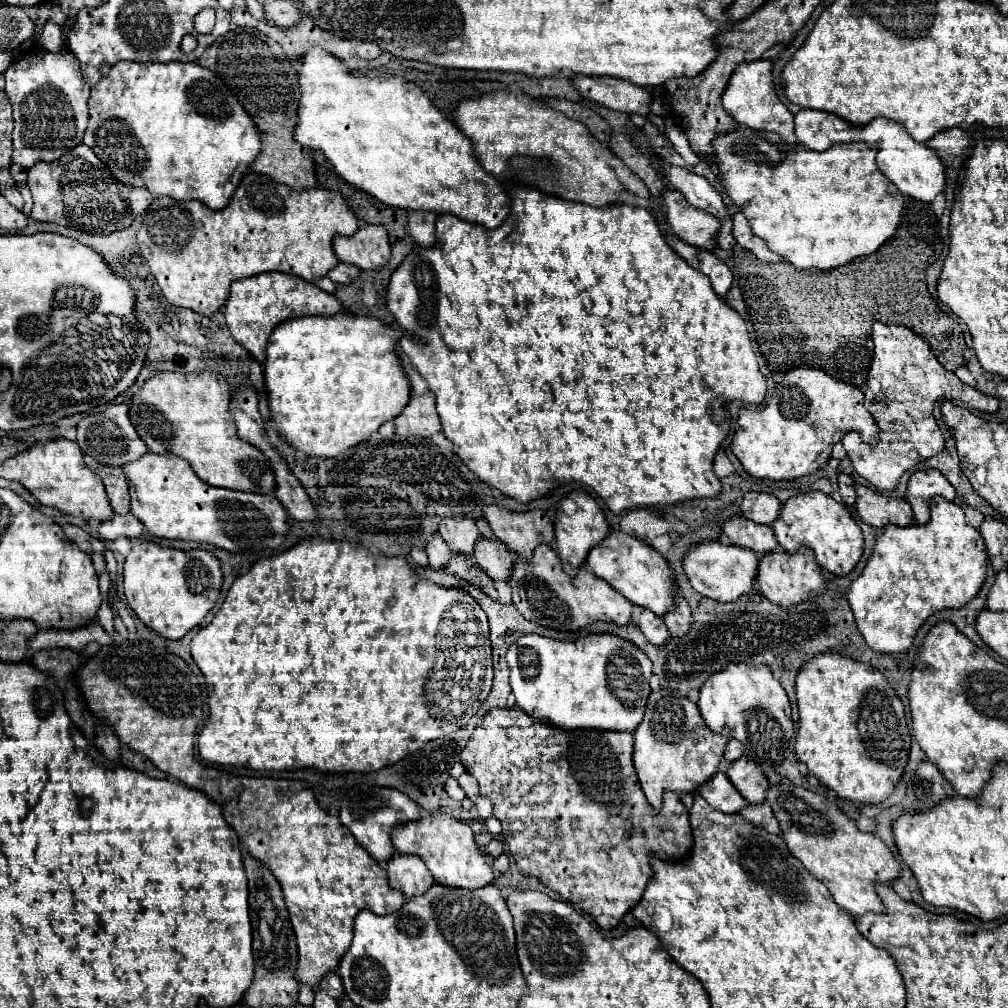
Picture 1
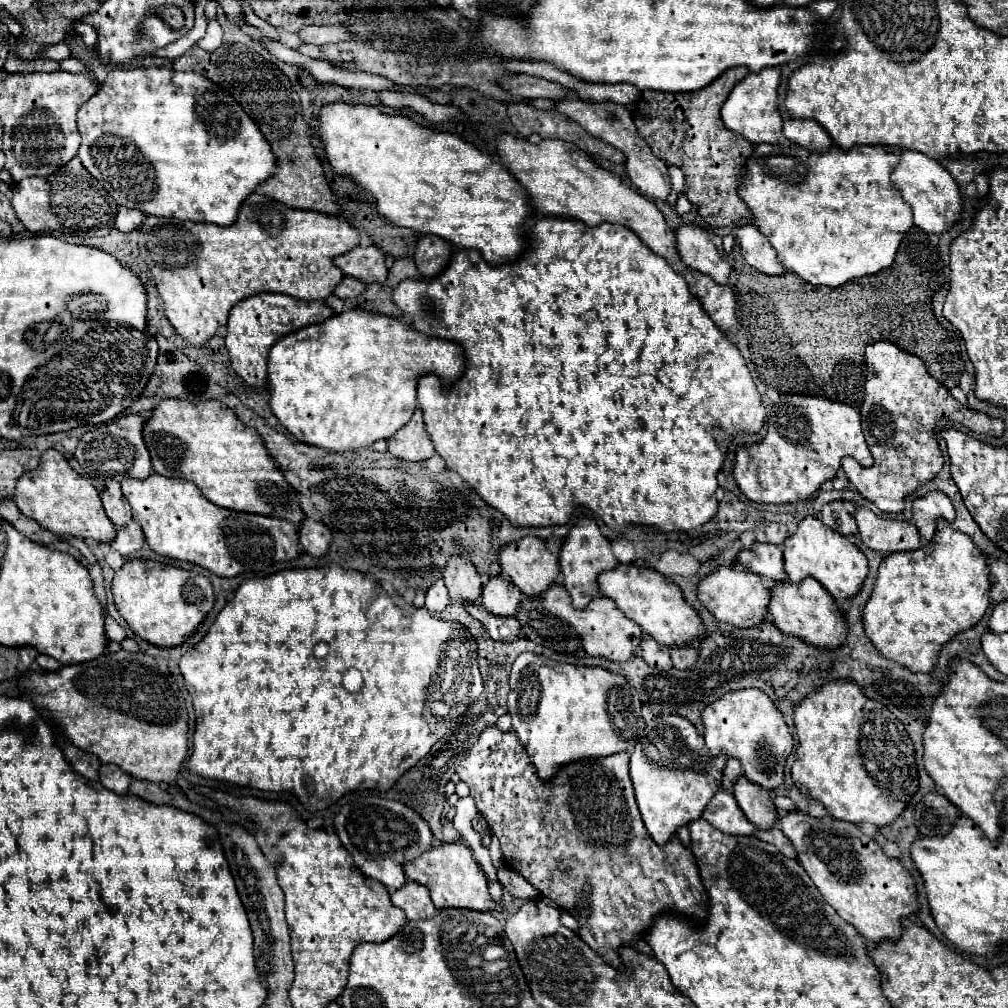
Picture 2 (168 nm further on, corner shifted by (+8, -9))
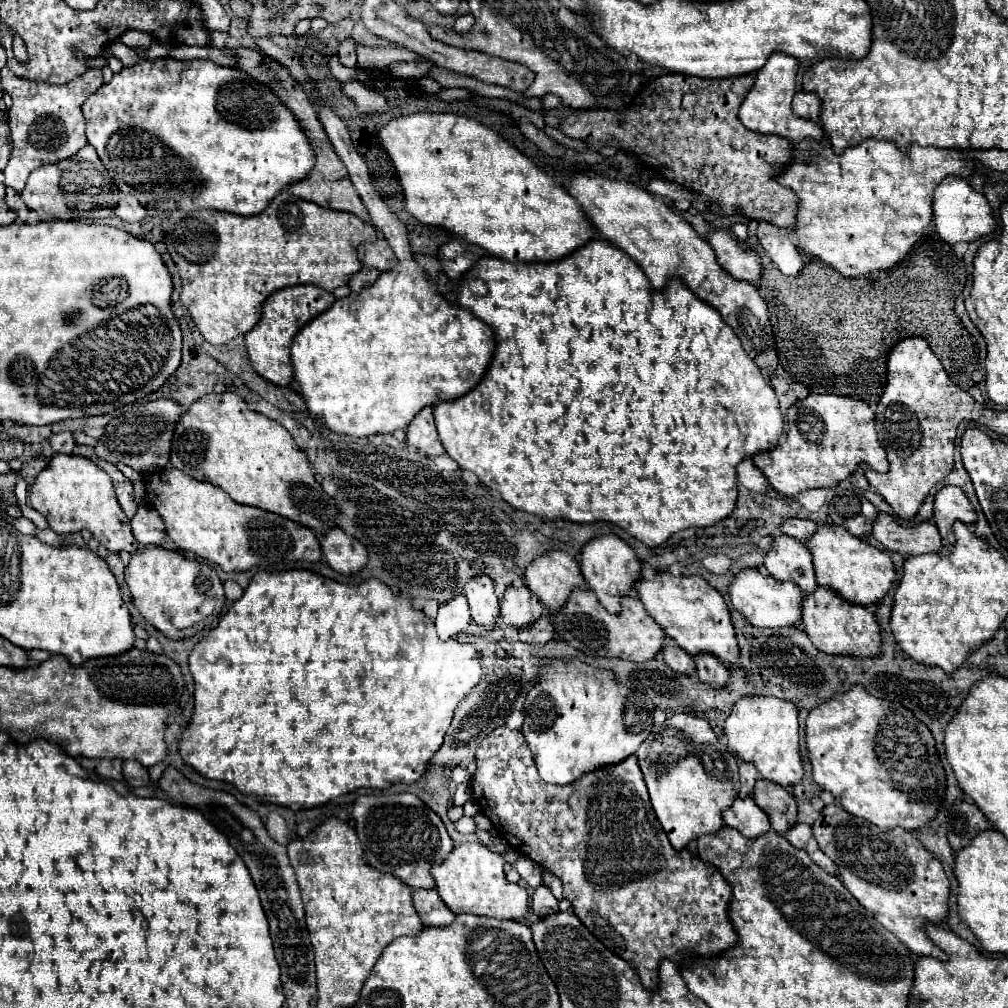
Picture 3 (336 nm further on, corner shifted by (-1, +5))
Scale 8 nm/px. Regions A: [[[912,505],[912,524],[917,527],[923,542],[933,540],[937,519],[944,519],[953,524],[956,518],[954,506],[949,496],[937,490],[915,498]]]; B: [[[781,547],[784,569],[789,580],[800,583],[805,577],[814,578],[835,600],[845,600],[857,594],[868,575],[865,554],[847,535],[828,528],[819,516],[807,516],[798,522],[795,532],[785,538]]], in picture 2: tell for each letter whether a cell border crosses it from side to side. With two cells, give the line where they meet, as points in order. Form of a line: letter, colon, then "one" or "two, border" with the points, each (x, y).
A: one
B: one

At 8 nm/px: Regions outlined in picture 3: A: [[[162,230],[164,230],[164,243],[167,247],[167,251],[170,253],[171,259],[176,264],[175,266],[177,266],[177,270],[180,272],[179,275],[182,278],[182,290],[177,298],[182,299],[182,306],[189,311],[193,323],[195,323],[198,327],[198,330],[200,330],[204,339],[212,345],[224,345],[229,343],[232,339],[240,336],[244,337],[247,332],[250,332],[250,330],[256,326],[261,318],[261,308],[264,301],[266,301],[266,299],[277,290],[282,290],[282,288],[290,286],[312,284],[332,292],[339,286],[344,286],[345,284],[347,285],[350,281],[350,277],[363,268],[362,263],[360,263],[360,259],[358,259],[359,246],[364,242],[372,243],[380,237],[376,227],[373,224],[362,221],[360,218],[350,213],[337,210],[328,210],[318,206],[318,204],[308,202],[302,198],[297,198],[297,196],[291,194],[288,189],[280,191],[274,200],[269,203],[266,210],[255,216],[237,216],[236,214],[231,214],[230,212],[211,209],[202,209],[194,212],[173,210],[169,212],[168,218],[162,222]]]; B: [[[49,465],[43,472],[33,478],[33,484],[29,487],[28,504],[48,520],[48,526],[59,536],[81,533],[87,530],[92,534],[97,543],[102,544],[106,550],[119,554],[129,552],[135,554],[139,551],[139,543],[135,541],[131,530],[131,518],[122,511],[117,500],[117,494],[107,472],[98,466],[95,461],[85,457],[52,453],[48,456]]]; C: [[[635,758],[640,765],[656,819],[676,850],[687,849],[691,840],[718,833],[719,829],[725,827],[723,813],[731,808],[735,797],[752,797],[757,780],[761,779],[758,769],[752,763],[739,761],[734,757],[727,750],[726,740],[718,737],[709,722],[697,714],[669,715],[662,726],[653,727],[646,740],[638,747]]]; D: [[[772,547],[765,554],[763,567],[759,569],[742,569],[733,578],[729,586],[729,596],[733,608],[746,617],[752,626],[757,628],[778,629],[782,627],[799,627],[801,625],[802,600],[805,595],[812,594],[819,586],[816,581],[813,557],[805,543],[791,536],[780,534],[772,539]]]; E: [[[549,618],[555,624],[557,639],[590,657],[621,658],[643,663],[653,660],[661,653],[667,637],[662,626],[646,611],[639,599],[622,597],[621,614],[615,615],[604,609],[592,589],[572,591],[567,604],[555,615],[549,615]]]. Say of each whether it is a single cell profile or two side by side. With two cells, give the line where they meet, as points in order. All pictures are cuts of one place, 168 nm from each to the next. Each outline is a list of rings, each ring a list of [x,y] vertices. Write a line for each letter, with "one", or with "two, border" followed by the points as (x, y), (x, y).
A: one
B: one
C: two, border (739, 761), (739, 779), (739, 796)
D: two, border (761, 569), (778, 579), (791, 580), (805, 594)
E: one

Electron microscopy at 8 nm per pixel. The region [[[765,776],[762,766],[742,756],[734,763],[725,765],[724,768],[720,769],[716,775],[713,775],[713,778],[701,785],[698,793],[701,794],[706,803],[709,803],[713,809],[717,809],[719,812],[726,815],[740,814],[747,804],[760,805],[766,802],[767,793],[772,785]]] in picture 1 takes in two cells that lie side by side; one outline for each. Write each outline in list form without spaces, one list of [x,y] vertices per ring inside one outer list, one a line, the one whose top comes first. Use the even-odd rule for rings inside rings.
[[[740,757],[734,763],[725,765],[727,776],[748,804],[760,805],[766,802],[769,788],[772,787],[762,766],[747,757]]]
[[[725,768],[720,769],[713,778],[701,785],[698,793],[713,809],[726,815],[740,814],[748,804],[731,783]]]

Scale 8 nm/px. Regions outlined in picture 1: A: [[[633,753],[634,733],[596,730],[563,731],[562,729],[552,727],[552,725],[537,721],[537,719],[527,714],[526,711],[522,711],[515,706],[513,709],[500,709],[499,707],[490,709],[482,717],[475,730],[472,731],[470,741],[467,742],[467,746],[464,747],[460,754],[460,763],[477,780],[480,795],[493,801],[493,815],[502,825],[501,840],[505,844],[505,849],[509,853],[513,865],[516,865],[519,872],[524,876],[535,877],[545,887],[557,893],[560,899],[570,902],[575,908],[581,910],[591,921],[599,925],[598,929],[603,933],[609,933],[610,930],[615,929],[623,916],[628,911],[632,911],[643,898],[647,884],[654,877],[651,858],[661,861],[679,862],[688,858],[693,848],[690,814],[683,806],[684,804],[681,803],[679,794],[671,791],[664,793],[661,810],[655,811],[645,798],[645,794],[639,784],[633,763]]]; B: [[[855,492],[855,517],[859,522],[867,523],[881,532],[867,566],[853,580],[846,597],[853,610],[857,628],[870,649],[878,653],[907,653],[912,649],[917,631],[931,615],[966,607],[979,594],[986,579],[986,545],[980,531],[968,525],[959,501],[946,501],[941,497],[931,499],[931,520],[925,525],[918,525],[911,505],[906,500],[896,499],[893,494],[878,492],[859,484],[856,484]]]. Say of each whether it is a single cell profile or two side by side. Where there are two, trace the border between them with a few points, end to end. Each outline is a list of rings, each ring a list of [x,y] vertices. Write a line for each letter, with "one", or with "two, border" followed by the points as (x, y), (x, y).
A: one
B: two, border (915, 524), (912, 523), (906, 526), (887, 524), (880, 530)

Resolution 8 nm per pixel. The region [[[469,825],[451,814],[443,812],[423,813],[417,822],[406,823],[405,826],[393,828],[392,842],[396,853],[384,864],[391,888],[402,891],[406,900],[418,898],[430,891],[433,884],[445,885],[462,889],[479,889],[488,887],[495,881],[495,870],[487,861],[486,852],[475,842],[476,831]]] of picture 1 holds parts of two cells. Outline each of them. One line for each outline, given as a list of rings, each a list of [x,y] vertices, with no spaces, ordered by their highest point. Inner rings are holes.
[[[443,812],[423,813],[417,822],[393,828],[392,842],[400,855],[420,857],[433,875],[435,884],[462,889],[488,887],[495,881],[495,870],[487,861],[486,852],[475,842],[476,831],[451,814]]]
[[[396,852],[384,867],[391,888],[402,891],[406,900],[420,897],[435,884],[426,864],[416,855],[400,855]]]

